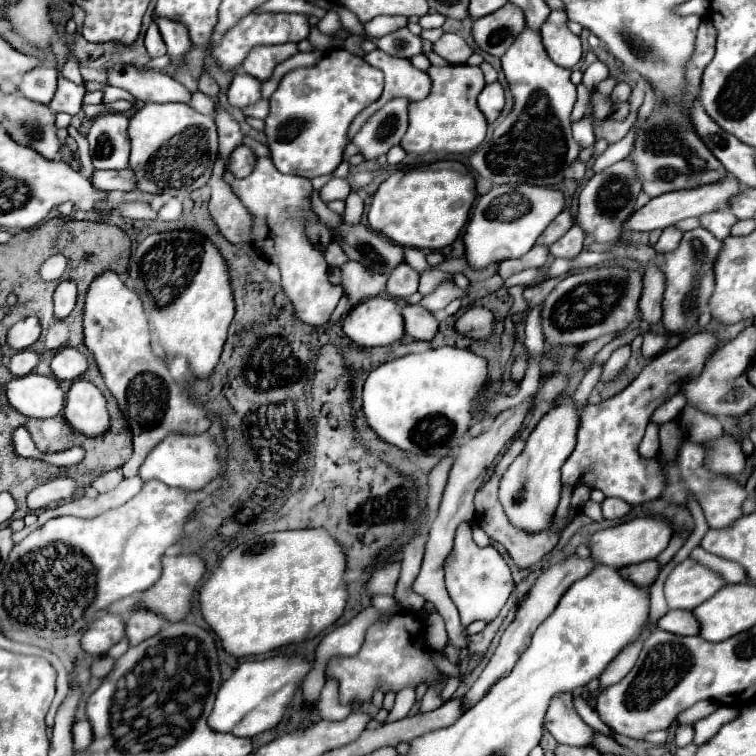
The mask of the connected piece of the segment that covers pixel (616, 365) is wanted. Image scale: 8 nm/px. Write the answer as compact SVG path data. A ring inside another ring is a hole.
M623 345L623 347L615 349L613 355L609 357L609 361L603 365L601 381L603 381L603 383L615 381L615 379L625 371L627 361L629 361L629 355L631 355L631 347L629 347L629 345Z

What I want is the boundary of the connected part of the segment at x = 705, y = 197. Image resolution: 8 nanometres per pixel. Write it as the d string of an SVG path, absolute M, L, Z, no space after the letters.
M733 177L721 181L719 185L707 185L703 189L693 189L693 191L671 191L659 197L653 197L647 205L639 207L633 215L629 215L623 223L621 223L621 233L637 233L637 231L655 231L655 229L665 229L675 225L681 219L687 217L699 217L703 213L715 211L715 209L727 209L727 197L735 195L741 191L739 181L735 181Z

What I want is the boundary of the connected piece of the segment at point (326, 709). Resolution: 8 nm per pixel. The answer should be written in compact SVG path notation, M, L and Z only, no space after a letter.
M325 681L325 687L321 691L319 701L319 717L325 721L341 721L353 711L351 705L339 705L339 693L337 693L337 681Z

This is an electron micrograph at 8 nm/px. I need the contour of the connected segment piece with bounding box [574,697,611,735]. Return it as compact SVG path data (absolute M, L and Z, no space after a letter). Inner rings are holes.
M581 697L574 699L574 708L583 721L591 726L596 732L605 735L611 733L611 729L601 721L597 711L587 704Z

